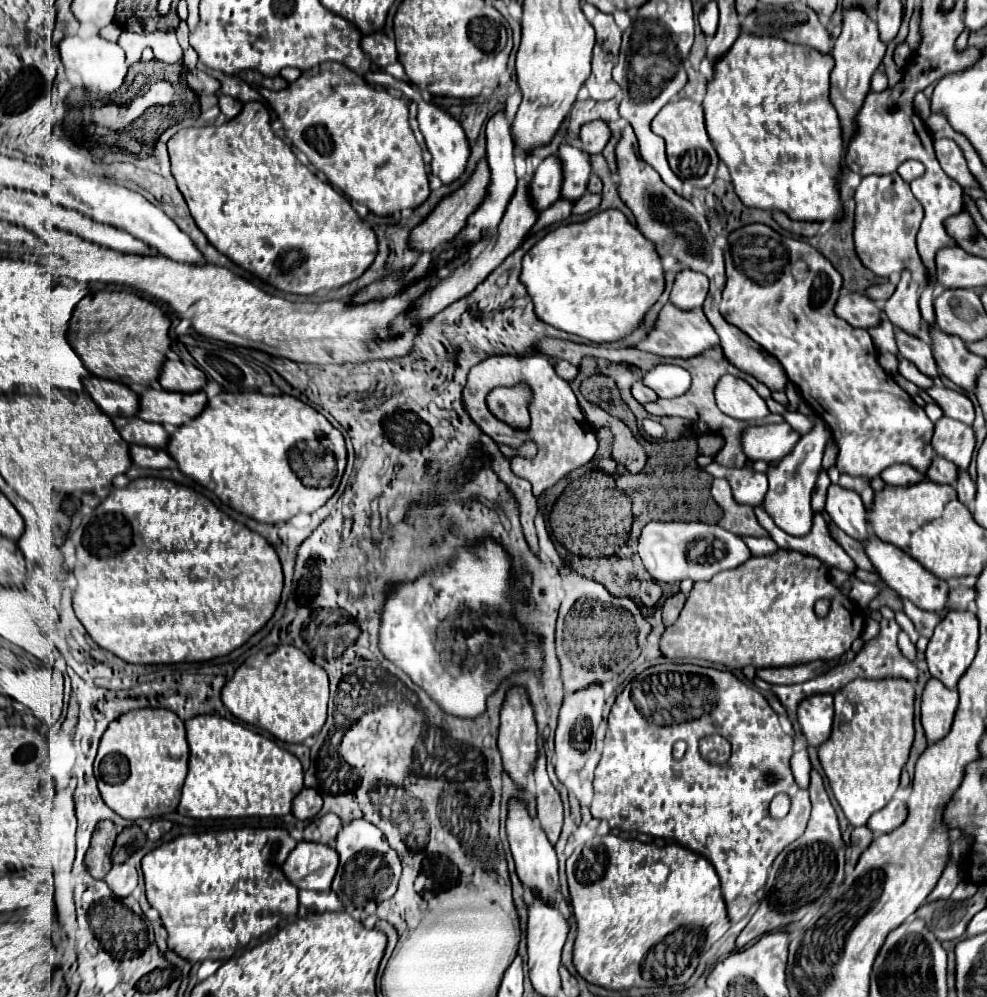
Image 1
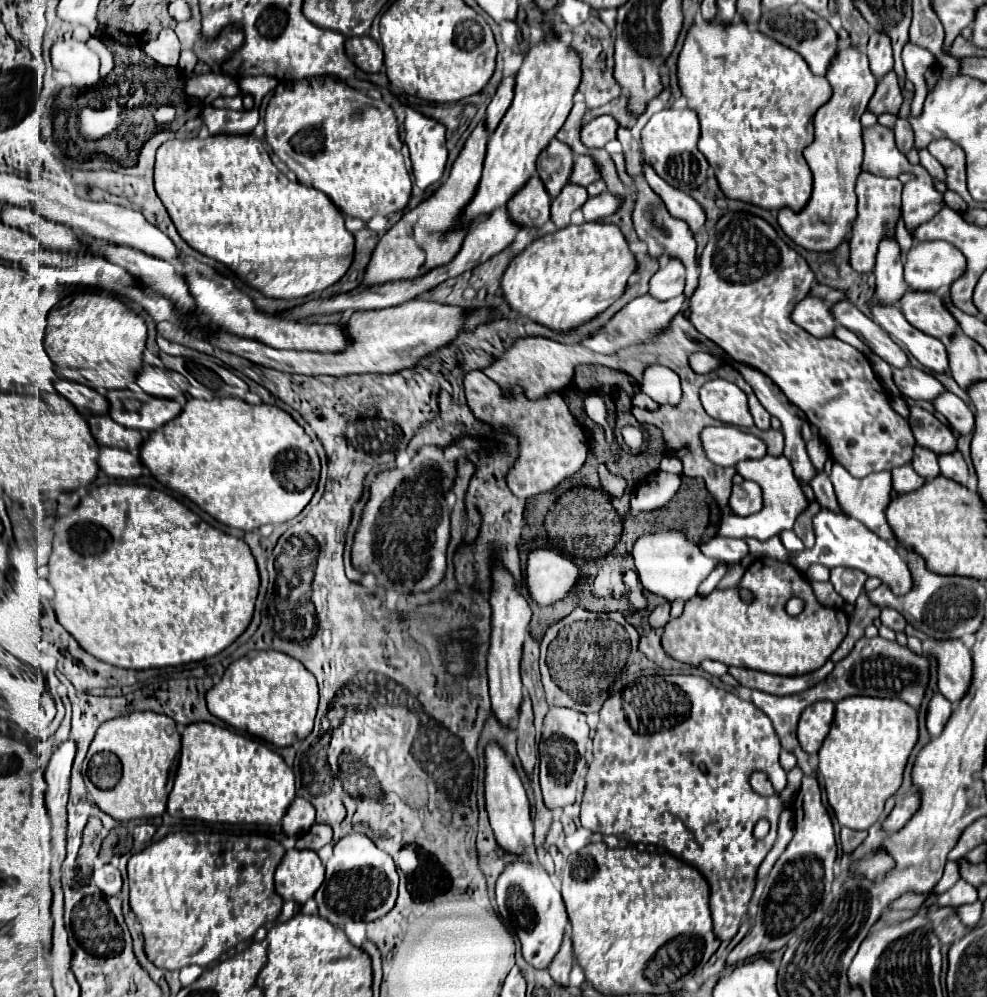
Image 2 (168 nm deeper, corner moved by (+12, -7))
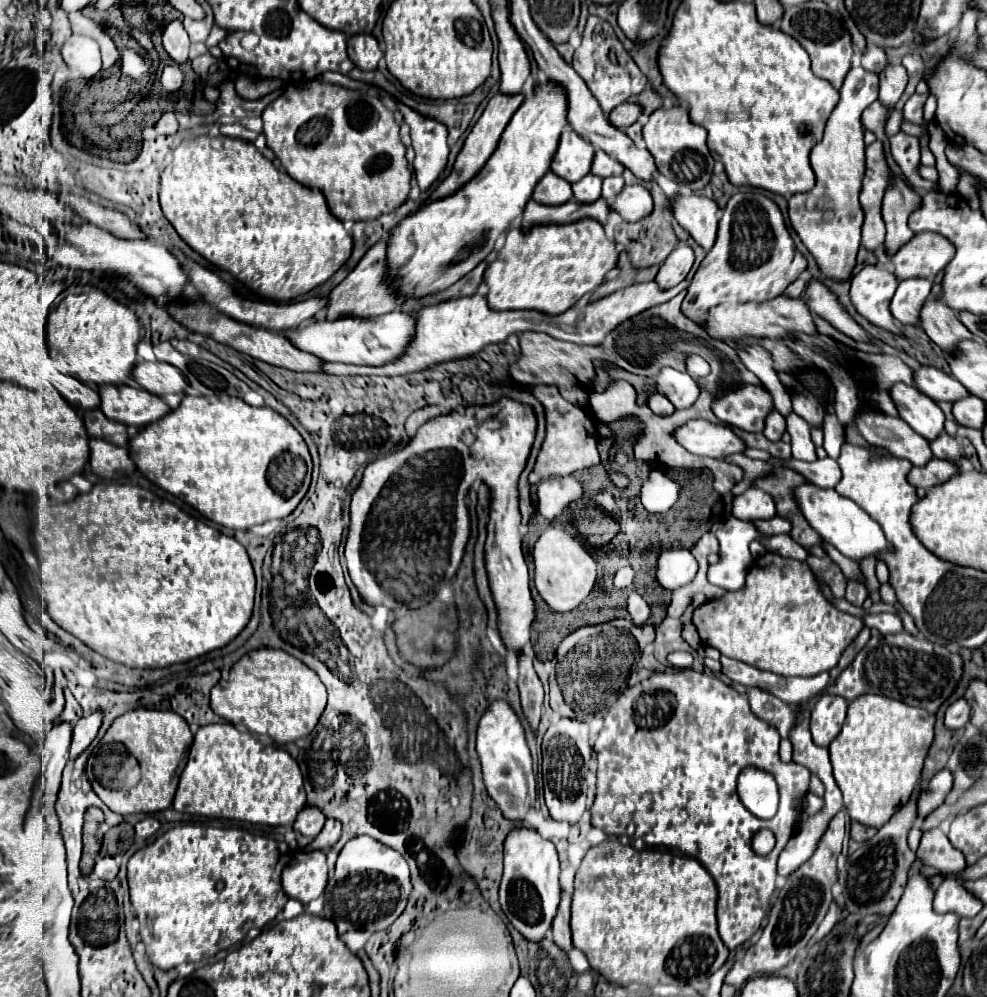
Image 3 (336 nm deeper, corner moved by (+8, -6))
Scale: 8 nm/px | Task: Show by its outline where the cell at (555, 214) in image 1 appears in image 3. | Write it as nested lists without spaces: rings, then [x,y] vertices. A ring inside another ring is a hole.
[[[588,174],[582,180],[578,180],[576,184],[572,184],[574,190],[574,198],[582,200],[582,202],[590,202],[590,200],[598,200],[600,190],[602,190],[602,178]]]

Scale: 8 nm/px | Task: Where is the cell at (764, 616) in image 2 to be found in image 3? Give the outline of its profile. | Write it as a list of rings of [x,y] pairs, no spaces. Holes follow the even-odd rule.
[[[766,552],[764,556],[756,558],[742,592],[708,600],[702,608],[694,610],[692,622],[704,644],[718,648],[724,656],[732,656],[734,660],[742,660],[750,666],[774,672],[778,676],[816,676],[818,672],[832,670],[846,646],[850,646],[858,632],[864,628],[860,618],[836,610],[824,598],[818,578],[806,562],[784,558],[774,552]]]

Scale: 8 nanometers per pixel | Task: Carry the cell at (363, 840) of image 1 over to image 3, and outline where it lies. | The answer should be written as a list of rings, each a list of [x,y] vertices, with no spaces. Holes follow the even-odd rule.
[[[358,836],[346,842],[342,848],[332,884],[324,892],[324,912],[322,916],[334,920],[338,934],[352,928],[358,930],[386,930],[406,908],[412,892],[410,868],[404,856],[370,836]]]

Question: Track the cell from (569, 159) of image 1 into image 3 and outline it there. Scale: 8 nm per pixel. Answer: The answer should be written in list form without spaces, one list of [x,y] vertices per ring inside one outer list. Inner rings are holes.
[[[596,150],[592,172],[594,172],[596,176],[602,176],[602,178],[608,178],[608,176],[622,176],[624,166],[618,164],[614,158],[610,158],[606,152]]]

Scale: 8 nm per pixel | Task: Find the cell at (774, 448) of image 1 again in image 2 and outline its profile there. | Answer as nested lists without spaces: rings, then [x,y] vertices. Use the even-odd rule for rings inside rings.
[[[730,425],[706,427],[702,431],[702,443],[706,457],[720,467],[738,465],[748,459],[762,459],[768,453],[766,443],[760,437]]]

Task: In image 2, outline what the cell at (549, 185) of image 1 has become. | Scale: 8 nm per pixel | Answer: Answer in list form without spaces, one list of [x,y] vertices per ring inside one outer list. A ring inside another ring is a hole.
[[[554,139],[540,155],[536,161],[536,171],[548,191],[550,197],[556,197],[560,193],[560,189],[568,183],[570,171],[572,171],[572,151],[568,145],[560,143],[558,139]]]

